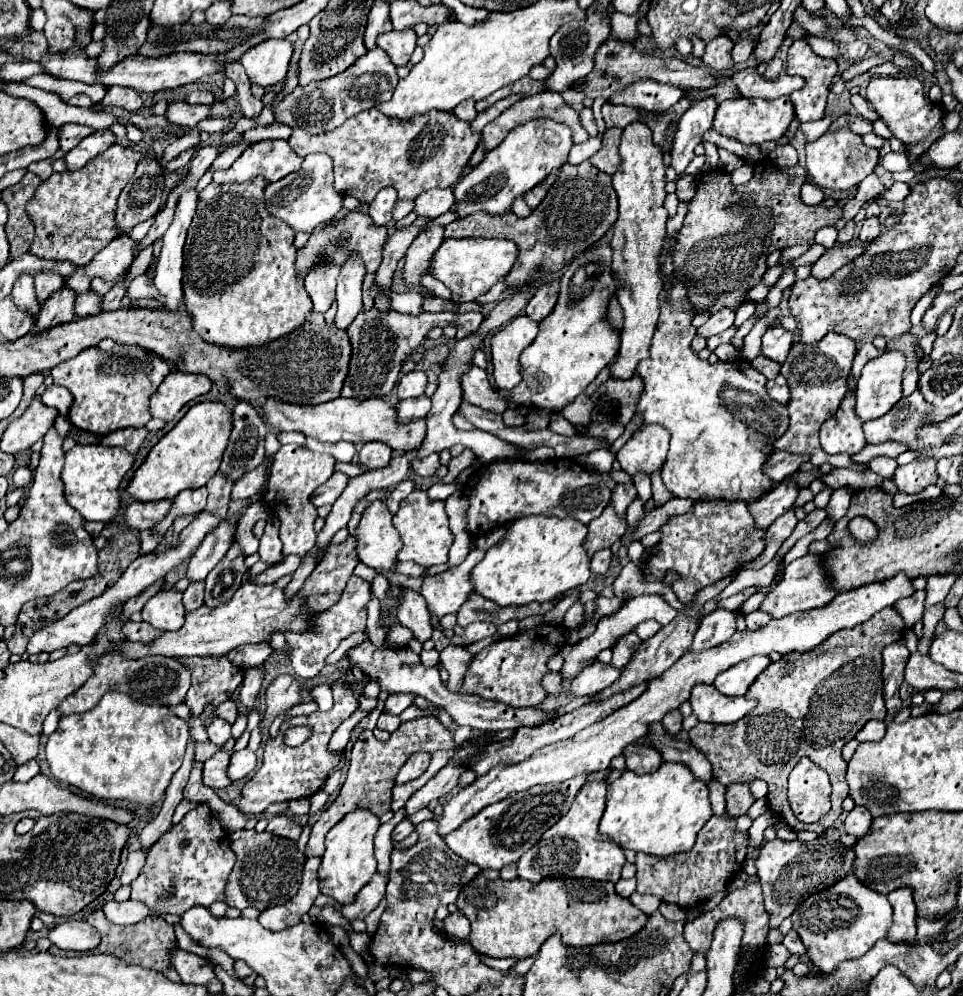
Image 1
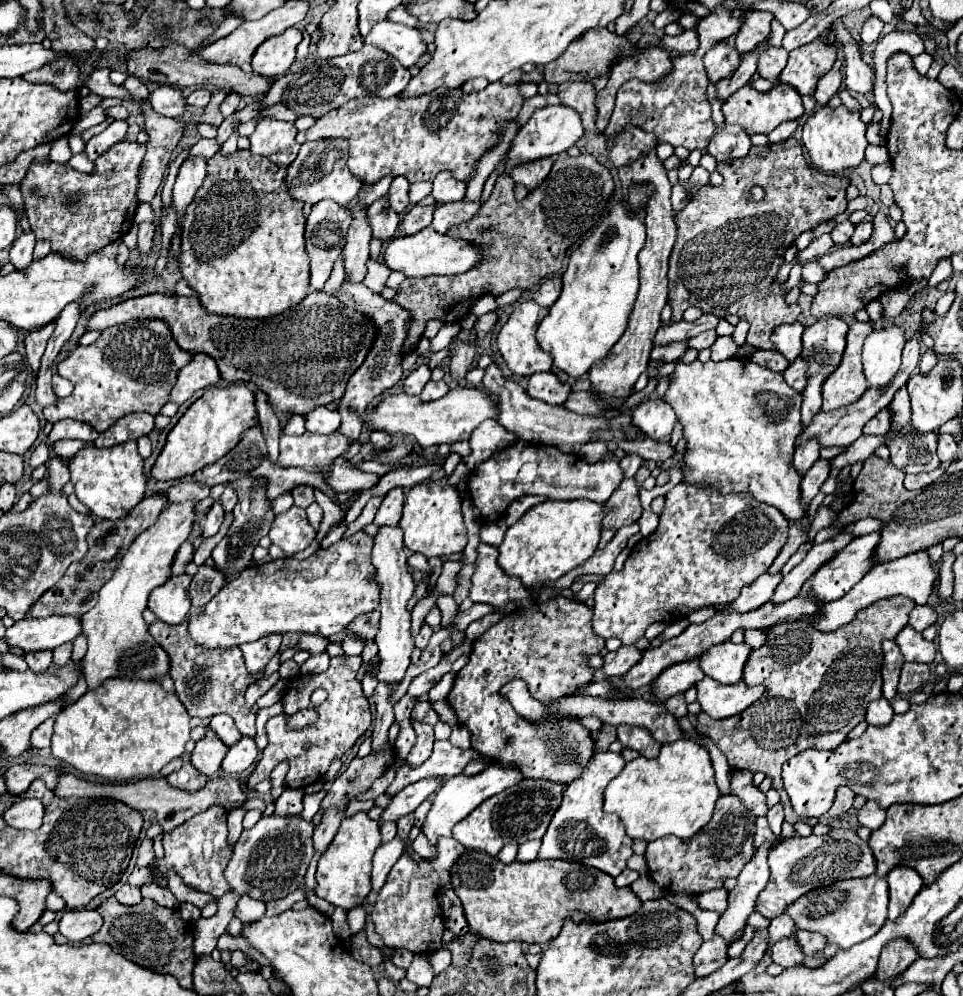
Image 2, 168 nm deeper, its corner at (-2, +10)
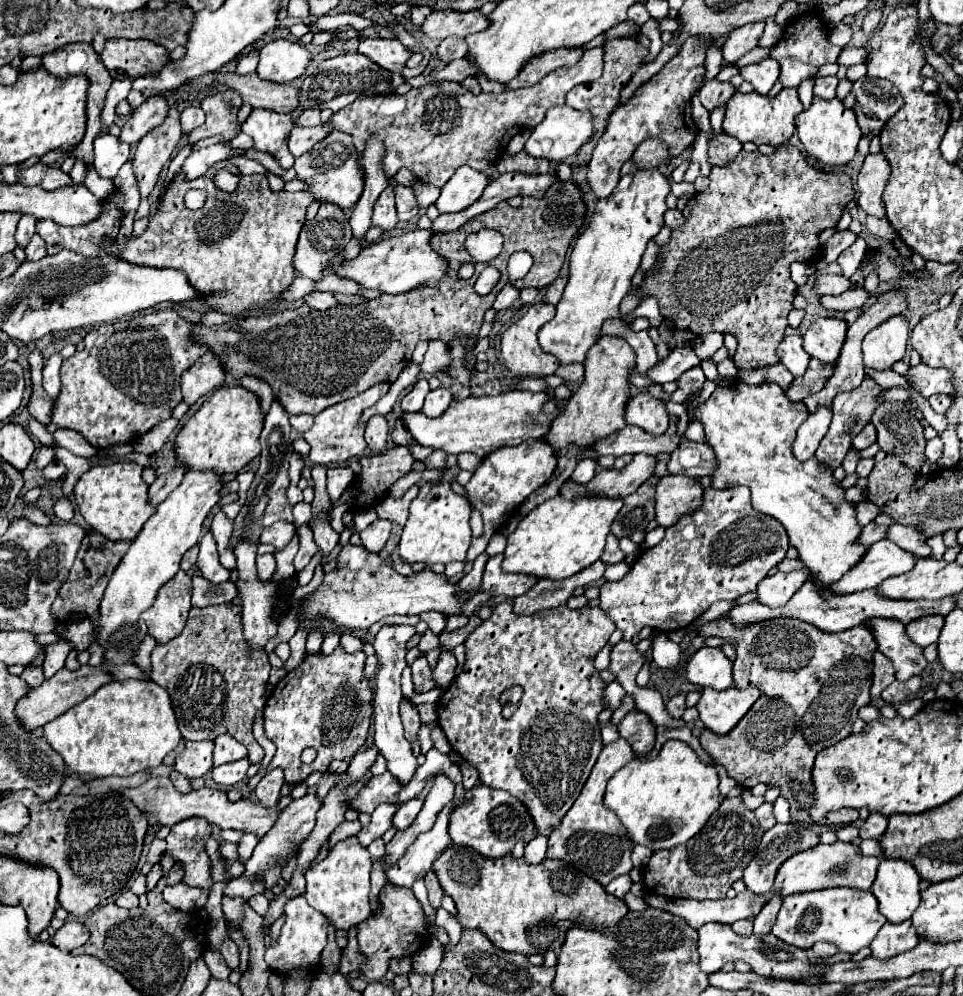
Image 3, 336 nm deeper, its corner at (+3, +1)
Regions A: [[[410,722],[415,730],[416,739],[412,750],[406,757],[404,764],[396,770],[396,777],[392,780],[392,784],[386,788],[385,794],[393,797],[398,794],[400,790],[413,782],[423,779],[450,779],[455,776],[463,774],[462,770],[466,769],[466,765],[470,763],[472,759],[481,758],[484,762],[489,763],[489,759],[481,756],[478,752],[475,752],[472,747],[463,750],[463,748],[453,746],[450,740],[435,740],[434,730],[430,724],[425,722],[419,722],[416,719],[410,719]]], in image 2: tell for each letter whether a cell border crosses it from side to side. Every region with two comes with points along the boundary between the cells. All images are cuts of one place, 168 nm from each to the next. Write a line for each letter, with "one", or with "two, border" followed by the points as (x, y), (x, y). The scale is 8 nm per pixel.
A: two, border (435, 740), (431, 753), (421, 764), (413, 765), (405, 762)

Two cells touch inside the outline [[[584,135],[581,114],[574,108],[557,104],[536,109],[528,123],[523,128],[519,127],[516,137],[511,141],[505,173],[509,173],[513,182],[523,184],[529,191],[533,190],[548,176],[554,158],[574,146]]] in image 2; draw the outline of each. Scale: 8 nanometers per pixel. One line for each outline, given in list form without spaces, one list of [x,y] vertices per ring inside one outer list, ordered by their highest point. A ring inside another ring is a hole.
[[[557,104],[555,106],[546,106],[535,110],[528,123],[522,128],[519,127],[516,137],[511,141],[511,145],[507,151],[507,167],[505,173],[509,173],[509,168],[517,166],[517,164],[525,164],[531,160],[544,159],[546,157],[557,157],[561,153],[566,152],[568,148],[574,146],[582,136],[585,135],[585,129],[581,120],[581,114],[564,106]]]
[[[546,157],[544,159],[531,160],[525,164],[517,164],[513,168],[509,168],[509,176],[513,182],[523,184],[527,190],[533,190],[548,176],[554,158]]]

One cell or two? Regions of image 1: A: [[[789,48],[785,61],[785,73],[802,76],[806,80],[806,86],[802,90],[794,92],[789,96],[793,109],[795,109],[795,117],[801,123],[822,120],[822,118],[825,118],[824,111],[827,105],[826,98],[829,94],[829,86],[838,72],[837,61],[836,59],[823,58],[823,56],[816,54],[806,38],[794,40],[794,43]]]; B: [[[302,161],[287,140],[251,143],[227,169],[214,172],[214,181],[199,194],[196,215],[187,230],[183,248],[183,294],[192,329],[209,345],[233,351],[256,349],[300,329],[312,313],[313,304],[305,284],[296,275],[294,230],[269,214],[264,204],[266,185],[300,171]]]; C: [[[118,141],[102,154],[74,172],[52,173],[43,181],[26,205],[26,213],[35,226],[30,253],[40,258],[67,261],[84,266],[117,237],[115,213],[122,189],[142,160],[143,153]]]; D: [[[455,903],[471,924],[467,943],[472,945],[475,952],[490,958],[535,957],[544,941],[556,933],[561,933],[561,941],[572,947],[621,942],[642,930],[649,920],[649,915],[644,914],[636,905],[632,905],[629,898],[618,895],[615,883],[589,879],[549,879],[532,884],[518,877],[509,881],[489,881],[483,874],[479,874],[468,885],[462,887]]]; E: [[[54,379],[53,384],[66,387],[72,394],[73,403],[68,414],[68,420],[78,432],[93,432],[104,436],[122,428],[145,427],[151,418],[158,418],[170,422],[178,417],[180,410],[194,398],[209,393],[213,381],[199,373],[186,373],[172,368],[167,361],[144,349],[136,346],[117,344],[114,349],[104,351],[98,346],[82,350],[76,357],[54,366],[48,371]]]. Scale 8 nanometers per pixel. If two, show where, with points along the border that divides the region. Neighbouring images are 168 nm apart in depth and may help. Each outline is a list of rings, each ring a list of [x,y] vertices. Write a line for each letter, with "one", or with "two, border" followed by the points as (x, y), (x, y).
A: one
B: two, border (213, 182), (241, 184), (261, 176), (268, 183)
C: one
D: one
E: two, border (172, 368), (148, 398), (148, 412), (151, 417)

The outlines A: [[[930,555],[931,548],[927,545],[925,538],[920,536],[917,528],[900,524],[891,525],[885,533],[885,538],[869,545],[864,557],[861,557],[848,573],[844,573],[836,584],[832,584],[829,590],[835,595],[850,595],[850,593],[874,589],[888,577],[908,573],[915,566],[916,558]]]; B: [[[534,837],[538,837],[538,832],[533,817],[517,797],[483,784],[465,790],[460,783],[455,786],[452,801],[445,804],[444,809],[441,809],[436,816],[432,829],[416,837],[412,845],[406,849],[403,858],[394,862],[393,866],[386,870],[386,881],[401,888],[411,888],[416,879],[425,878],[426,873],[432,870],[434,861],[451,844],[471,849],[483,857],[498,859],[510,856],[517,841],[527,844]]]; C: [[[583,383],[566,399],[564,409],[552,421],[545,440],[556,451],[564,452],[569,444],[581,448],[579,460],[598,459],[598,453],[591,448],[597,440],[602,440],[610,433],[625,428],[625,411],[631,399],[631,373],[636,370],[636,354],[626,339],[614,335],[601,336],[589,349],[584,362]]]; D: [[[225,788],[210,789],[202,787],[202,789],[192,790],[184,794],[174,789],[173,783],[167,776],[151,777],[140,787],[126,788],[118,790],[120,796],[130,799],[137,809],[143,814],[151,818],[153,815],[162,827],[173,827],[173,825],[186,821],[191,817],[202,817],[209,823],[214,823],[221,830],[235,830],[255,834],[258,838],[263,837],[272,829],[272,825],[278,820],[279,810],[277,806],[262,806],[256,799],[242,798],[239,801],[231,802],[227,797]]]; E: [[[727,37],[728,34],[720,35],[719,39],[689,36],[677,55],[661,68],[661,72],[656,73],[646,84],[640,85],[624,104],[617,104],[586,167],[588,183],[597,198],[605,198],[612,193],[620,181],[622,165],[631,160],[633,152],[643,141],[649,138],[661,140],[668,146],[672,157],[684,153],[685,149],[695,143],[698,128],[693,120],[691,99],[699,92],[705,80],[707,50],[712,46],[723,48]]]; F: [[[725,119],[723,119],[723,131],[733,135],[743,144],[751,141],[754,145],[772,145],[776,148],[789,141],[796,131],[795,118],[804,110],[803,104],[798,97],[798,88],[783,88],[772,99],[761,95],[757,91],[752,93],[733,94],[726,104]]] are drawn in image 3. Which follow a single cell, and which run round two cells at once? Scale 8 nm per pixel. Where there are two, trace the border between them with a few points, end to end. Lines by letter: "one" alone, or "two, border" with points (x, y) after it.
A: two, border (884, 538), (891, 540), (916, 557)
B: two, border (466, 790), (464, 799), (450, 813), (447, 831), (452, 843)
C: one
D: one
E: one
F: one

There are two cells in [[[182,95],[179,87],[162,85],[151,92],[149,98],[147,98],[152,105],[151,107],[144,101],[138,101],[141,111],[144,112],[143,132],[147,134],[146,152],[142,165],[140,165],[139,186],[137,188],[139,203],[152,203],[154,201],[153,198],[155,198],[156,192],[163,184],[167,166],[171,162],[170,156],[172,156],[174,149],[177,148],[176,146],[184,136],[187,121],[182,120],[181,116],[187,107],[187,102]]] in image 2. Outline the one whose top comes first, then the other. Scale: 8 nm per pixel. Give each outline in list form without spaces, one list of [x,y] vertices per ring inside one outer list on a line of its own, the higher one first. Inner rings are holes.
[[[162,85],[151,92],[147,99],[154,112],[160,116],[181,119],[187,107],[187,102],[182,95],[179,87]]]
[[[138,101],[140,104],[141,111],[144,112],[144,129],[143,132],[147,134],[146,152],[144,159],[142,160],[142,165],[140,165],[139,171],[139,186],[137,188],[137,197],[139,203],[152,203],[155,198],[156,192],[163,184],[163,179],[166,175],[166,169],[169,165],[170,156],[172,156],[174,149],[177,148],[178,143],[182,140],[184,136],[184,131],[186,130],[187,121],[177,118],[162,117],[153,108],[148,106],[144,101]]]

